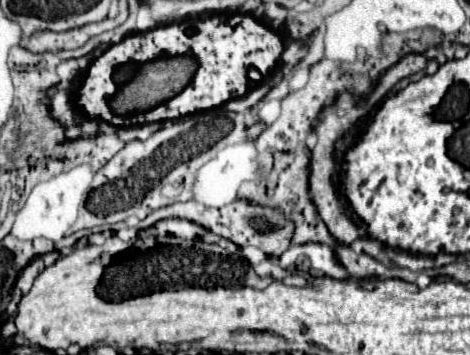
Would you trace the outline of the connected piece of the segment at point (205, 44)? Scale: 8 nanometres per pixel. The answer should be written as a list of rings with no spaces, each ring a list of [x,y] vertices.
[[[222,13],[200,19],[194,25],[186,23],[186,35],[192,39],[190,51],[198,59],[200,67],[194,73],[190,85],[182,91],[182,95],[176,95],[168,103],[142,113],[144,121],[178,119],[198,111],[208,111],[210,107],[218,107],[230,99],[242,97],[252,87],[256,87],[256,69],[262,77],[268,77],[278,67],[284,51],[282,35],[248,13]]]

